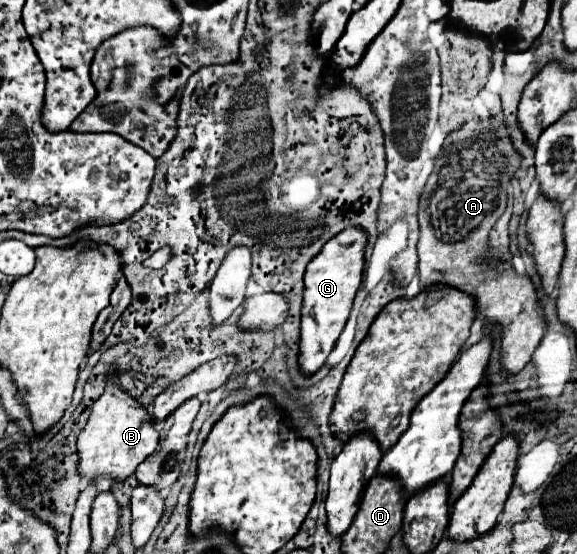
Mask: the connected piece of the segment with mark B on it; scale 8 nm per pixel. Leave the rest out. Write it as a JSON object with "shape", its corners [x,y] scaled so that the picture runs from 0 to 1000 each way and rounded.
{"shape":[[[201,666],[187,670],[184,702],[159,731],[156,756],[135,785],[135,850],[153,861],[153,868],[163,868],[177,857],[191,857],[194,865],[218,865],[236,850],[250,825],[270,814],[274,796],[274,764],[263,756],[260,742],[236,717],[208,699],[208,673]]]}

